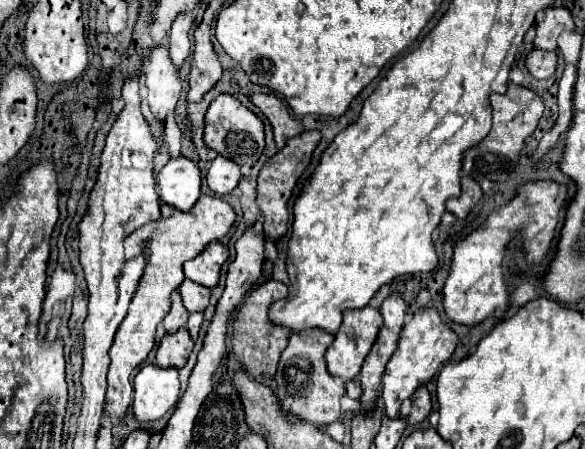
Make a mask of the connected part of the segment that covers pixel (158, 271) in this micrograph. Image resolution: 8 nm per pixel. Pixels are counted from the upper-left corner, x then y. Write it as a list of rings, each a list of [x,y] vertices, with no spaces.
[[[201,194],[195,206],[189,212],[181,212],[169,204],[161,204],[161,218],[157,222],[145,224],[137,228],[127,240],[125,240],[125,254],[127,258],[133,258],[141,252],[141,244],[149,242],[149,262],[145,266],[143,278],[139,282],[139,290],[135,292],[135,298],[131,300],[127,318],[121,322],[113,346],[109,350],[109,374],[107,374],[107,400],[103,410],[103,420],[109,420],[111,426],[119,424],[133,402],[133,384],[131,376],[133,370],[147,358],[155,344],[155,328],[165,318],[169,306],[171,306],[171,292],[179,288],[183,282],[183,262],[195,258],[209,242],[221,240],[235,222],[235,210],[231,204],[223,202],[221,198]]]

